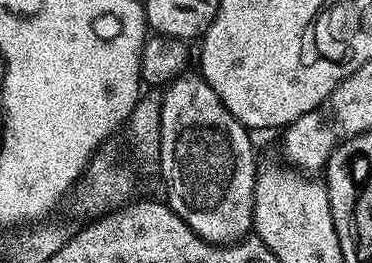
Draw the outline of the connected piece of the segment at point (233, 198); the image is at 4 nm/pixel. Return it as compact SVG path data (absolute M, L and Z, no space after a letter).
M184 73L172 83L166 84L164 95L161 95L161 133L159 134L159 175L163 178L163 187L167 190L167 206L193 229L206 243L226 245L238 243L248 238L253 228L253 205L255 204L255 147L251 144L252 132L225 109L217 93L208 85L202 74Z

